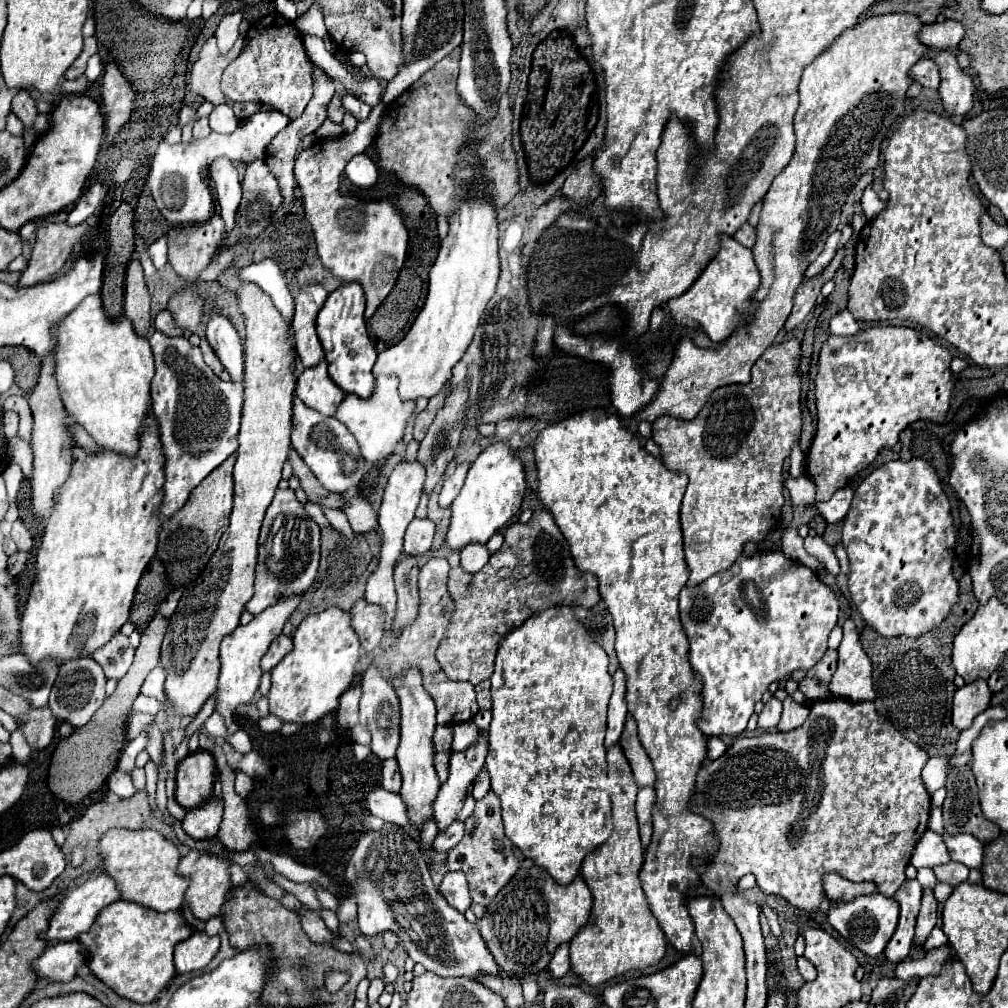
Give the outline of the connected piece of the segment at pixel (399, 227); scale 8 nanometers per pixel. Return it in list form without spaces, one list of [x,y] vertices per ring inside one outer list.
[[[352,133],[334,141],[318,139],[310,149],[304,149],[298,155],[294,173],[304,195],[308,223],[312,223],[324,267],[344,283],[358,281],[362,285],[366,295],[366,319],[370,319],[398,279],[408,249],[408,229],[402,213],[390,199],[362,201],[340,195],[338,179],[350,159],[350,143]]]

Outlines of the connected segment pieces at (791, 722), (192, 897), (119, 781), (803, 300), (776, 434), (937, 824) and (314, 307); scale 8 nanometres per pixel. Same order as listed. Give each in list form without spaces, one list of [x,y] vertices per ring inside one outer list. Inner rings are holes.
[[[792,697],[784,699],[784,711],[782,711],[782,719],[778,723],[778,731],[792,731],[796,727],[800,727],[806,717],[808,717],[808,705],[800,705],[796,703]]]
[[[188,851],[178,863],[178,875],[190,881],[184,901],[200,921],[208,921],[220,913],[226,891],[232,887],[228,861],[216,855]]]
[[[118,769],[110,775],[110,779],[108,779],[108,787],[110,787],[112,793],[120,795],[122,799],[130,799],[130,797],[136,793],[130,775],[128,775],[128,773],[122,773],[122,771],[118,771]]]
[[[822,273],[816,275],[816,277],[812,277],[812,279],[808,279],[808,281],[802,281],[800,283],[800,287],[798,287],[798,291],[794,295],[792,313],[790,313],[790,317],[788,317],[786,325],[784,325],[788,331],[792,331],[794,327],[798,327],[804,321],[804,317],[812,311],[812,307],[816,303],[816,297],[818,297],[818,293],[822,289],[822,285],[824,285]]]
[[[798,339],[770,345],[764,355],[754,363],[752,379],[748,385],[718,387],[692,421],[670,415],[664,415],[654,421],[652,439],[662,451],[662,463],[672,471],[682,471],[690,477],[682,501],[680,519],[684,533],[686,563],[690,567],[690,577],[686,583],[688,587],[694,587],[710,575],[732,567],[732,563],[740,557],[744,543],[762,541],[782,511],[782,463],[790,455],[792,443],[802,429],[800,377],[796,373],[798,361]]]
[[[932,807],[930,810],[928,829],[942,834],[944,832],[942,807]]]
[[[308,283],[306,289],[302,289],[296,295],[292,329],[294,329],[296,353],[304,367],[314,367],[324,359],[324,349],[316,335],[316,315],[322,309],[326,297],[328,291],[318,283]]]

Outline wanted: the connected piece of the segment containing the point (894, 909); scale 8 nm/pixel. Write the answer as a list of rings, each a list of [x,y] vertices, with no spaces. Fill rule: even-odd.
[[[870,893],[870,895],[860,895],[854,901],[848,903],[830,903],[830,911],[828,911],[828,923],[856,949],[864,951],[868,957],[876,957],[884,951],[886,943],[890,941],[890,937],[896,931],[898,925],[898,913],[900,907],[896,903],[896,899],[888,899],[880,893]]]

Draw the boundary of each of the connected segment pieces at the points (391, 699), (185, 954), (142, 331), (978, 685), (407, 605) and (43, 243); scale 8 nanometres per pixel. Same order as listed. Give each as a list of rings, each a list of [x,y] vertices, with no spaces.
[[[374,663],[368,665],[368,669],[362,675],[362,699],[360,699],[360,723],[366,725],[372,733],[372,751],[380,759],[394,757],[398,739],[400,739],[400,705],[398,705],[398,695],[394,687],[388,683],[386,677],[378,671]]]
[[[196,931],[192,933],[186,941],[182,941],[174,949],[174,965],[178,973],[190,973],[204,969],[210,959],[218,953],[220,947],[220,937],[214,935],[210,937],[206,931]]]
[[[134,257],[126,271],[126,291],[124,291],[124,311],[130,317],[136,333],[146,337],[152,321],[150,321],[150,293],[144,283],[144,273],[138,257]]]
[[[974,681],[964,685],[962,689],[958,689],[954,693],[954,703],[952,703],[952,723],[964,731],[972,725],[974,717],[978,713],[982,713],[992,699],[992,691],[988,687],[988,683]]]
[[[404,557],[394,567],[394,583],[398,593],[398,609],[394,629],[406,627],[418,611],[418,561],[416,557]]]
[[[52,223],[40,225],[36,231],[36,245],[32,257],[28,261],[26,271],[20,277],[20,285],[34,285],[46,281],[52,273],[58,273],[68,261],[74,245],[88,231],[86,223],[68,225],[68,223]]]

